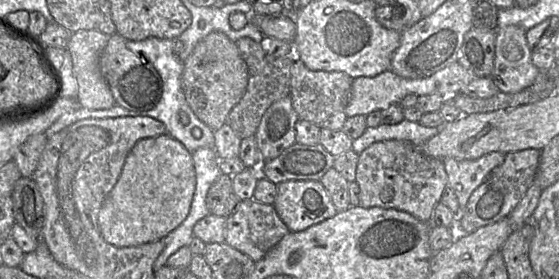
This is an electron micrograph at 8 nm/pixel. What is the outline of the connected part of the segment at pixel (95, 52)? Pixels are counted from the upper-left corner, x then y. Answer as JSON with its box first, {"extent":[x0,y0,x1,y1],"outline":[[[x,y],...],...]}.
{"extent":[67,30,116,110],"outline":[[[79,30],[72,33],[68,42],[67,50],[72,57],[73,73],[78,83],[76,100],[82,108],[103,110],[116,105],[112,92],[99,67],[99,57],[106,47],[109,37],[96,30]]]}

